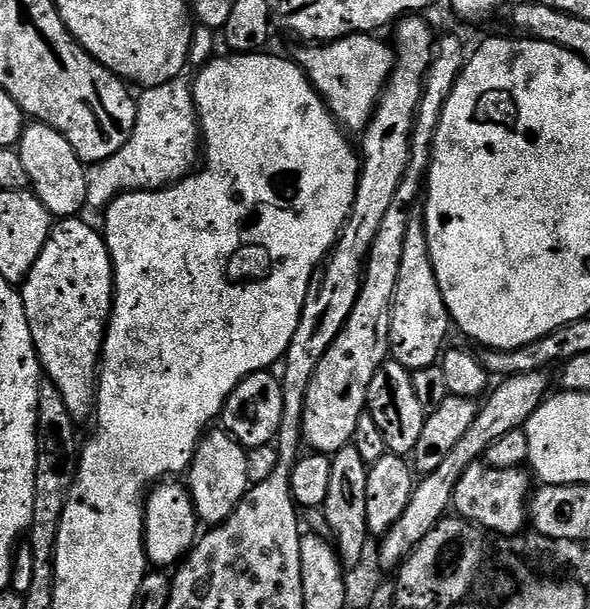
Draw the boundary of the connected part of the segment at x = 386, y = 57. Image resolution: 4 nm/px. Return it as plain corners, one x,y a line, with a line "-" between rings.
355,32
336,42
310,44
302,49
306,50
296,55
296,61
326,101
326,107
347,131
365,131
396,65
393,49
370,32

